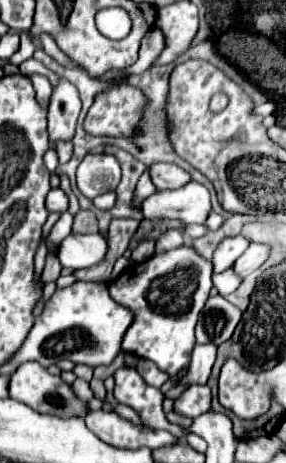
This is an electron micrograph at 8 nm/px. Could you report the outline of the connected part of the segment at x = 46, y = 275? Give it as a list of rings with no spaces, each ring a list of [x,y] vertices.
[[[48,255],[46,257],[46,267],[44,267],[44,273],[42,273],[42,283],[48,285],[52,281],[56,281],[60,277],[60,271],[62,271],[62,265],[58,261],[56,255]]]

